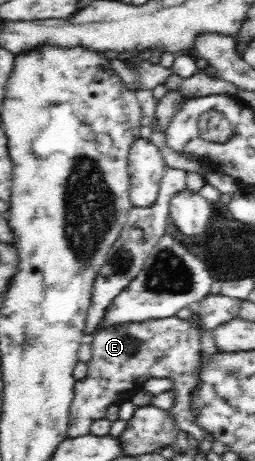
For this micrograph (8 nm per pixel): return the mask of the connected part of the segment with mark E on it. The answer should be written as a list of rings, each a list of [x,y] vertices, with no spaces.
[[[192,310],[190,320],[178,316],[146,319],[146,321],[122,321],[116,326],[100,325],[88,340],[92,347],[92,358],[87,363],[85,379],[74,381],[74,397],[70,405],[70,425],[67,437],[80,437],[90,434],[90,426],[97,419],[106,418],[107,409],[118,404],[118,395],[126,389],[134,391],[138,383],[145,383],[150,377],[168,377],[174,381],[172,395],[174,405],[169,413],[177,428],[186,431],[189,437],[198,441],[204,439],[204,431],[189,411],[188,395],[196,385],[196,365],[200,361],[202,332],[196,312]]]

